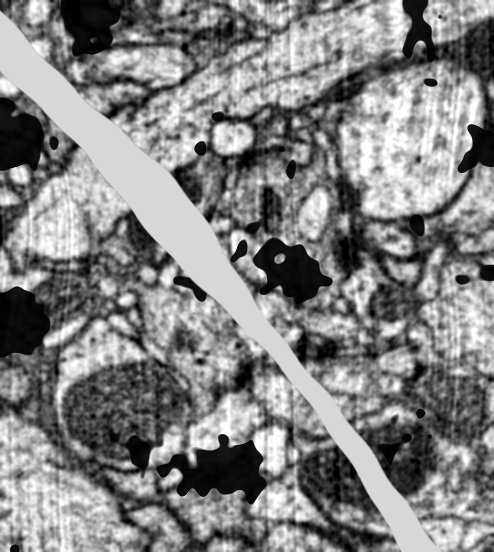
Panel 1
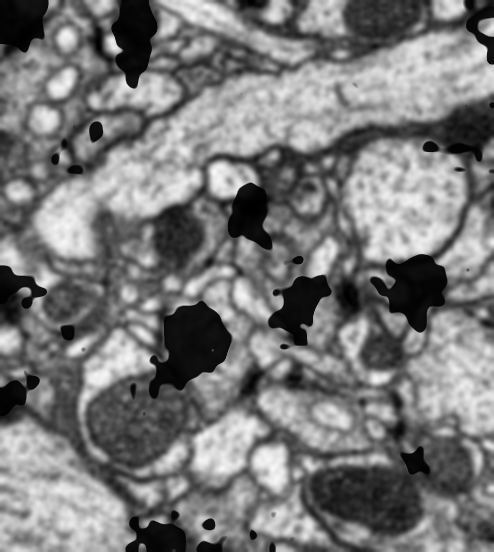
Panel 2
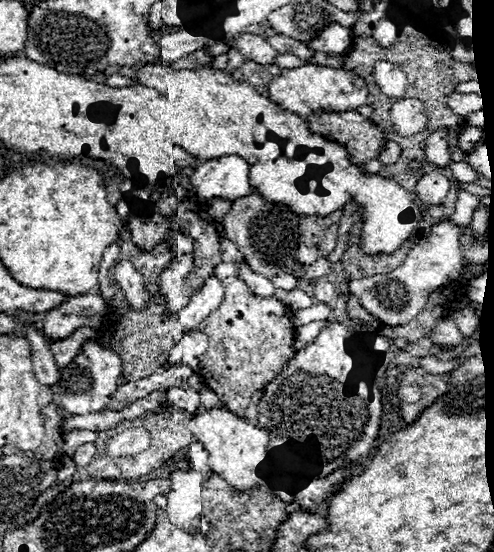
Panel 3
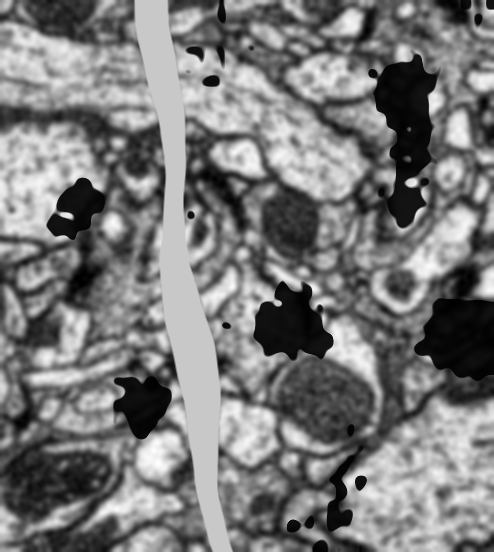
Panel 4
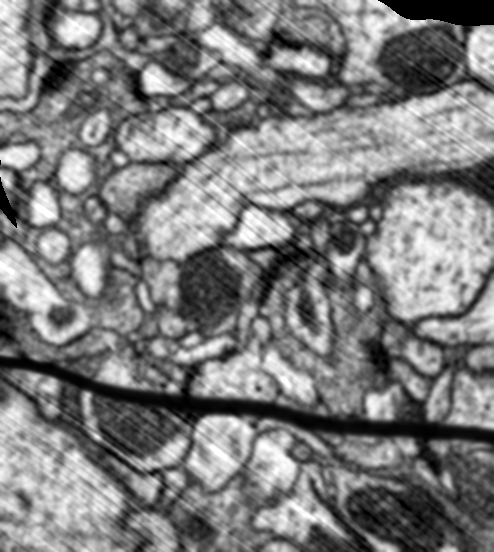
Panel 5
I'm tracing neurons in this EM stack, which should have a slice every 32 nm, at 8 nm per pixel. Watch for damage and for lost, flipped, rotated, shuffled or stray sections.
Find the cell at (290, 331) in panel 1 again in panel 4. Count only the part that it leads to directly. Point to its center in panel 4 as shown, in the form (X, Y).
(152, 360)

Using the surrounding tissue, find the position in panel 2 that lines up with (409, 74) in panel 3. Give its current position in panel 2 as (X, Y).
(42, 79)

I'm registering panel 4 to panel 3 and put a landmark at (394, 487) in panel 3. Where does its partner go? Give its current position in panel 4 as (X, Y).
(400, 468)

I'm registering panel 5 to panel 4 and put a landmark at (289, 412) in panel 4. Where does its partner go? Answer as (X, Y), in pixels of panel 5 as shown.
(182, 420)

